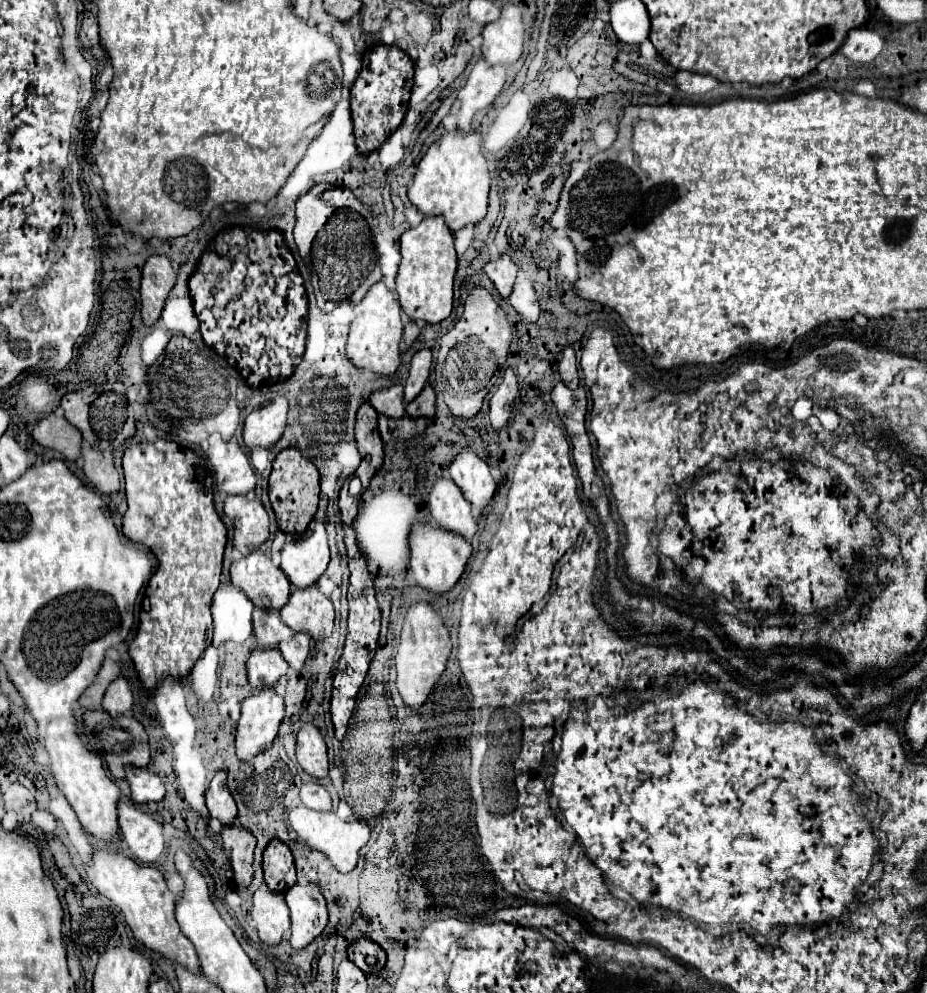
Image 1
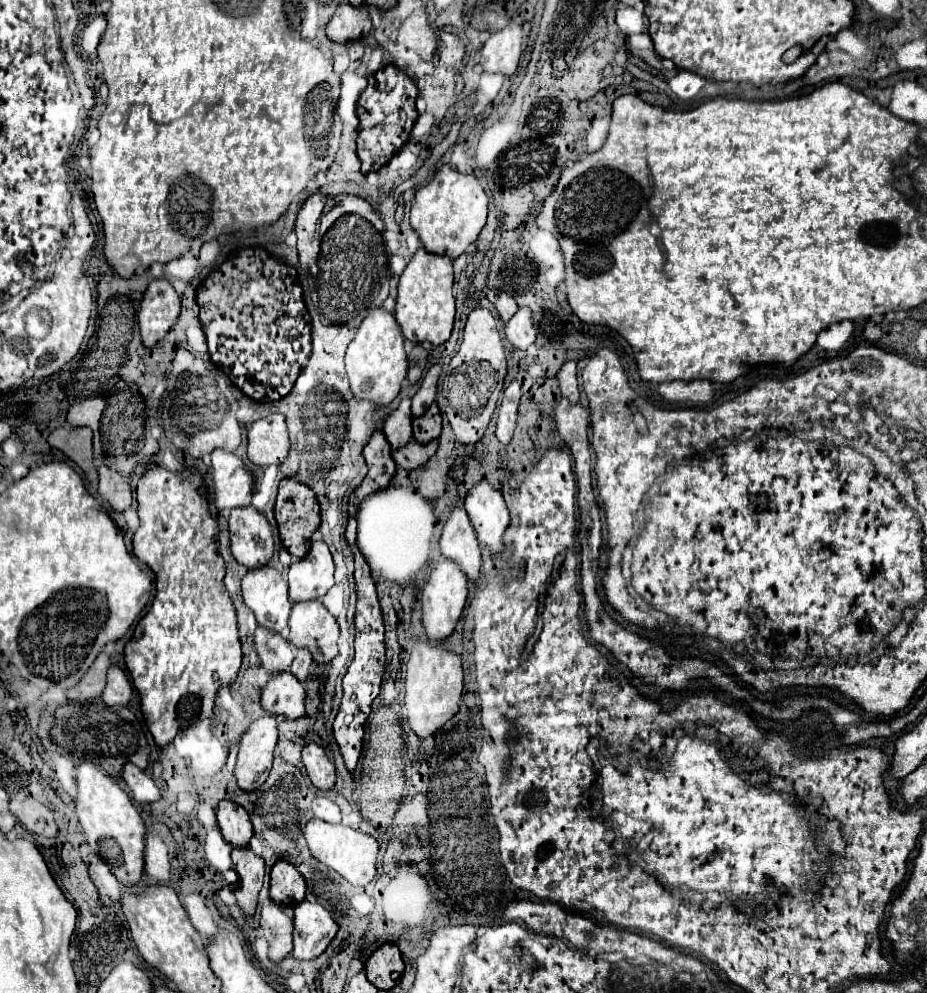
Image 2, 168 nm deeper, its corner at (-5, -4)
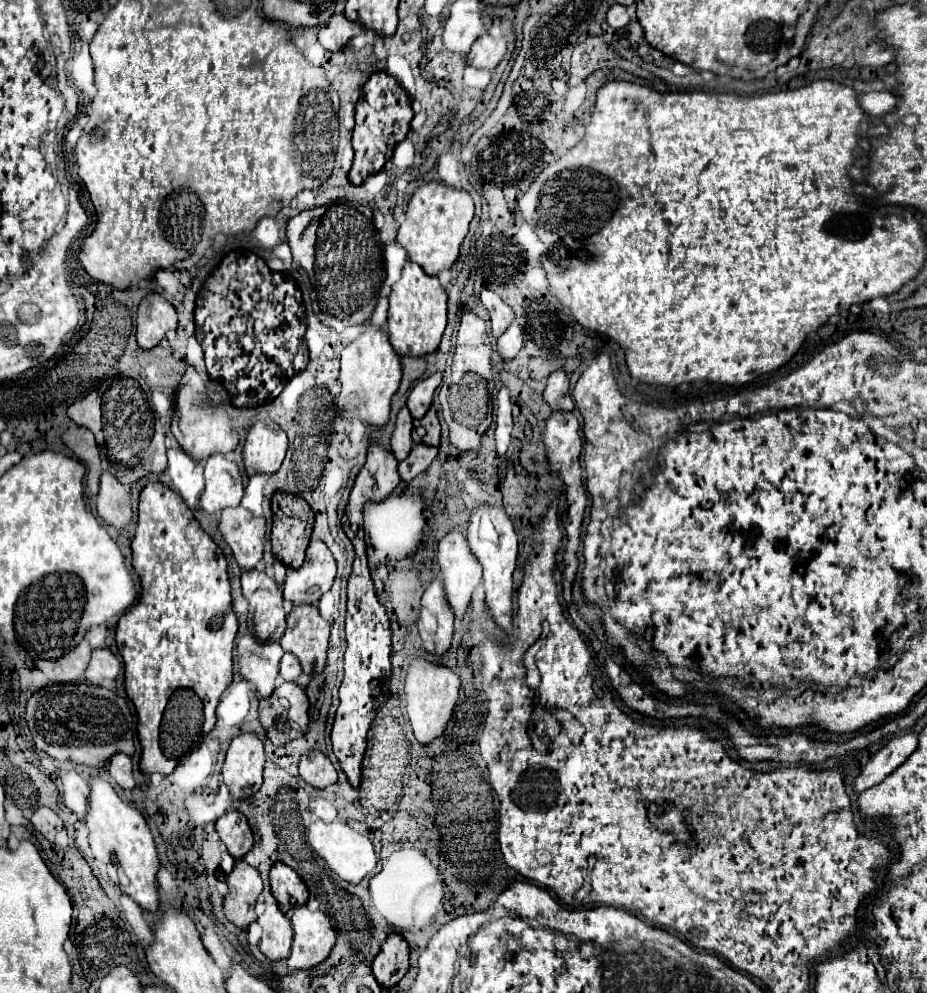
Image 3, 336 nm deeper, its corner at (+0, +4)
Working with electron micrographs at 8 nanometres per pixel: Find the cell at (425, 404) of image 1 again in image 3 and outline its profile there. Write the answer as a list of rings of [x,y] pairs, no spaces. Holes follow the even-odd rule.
[[[429,407],[429,411],[425,413],[425,417],[415,419],[413,421],[413,441],[415,443],[425,443],[425,445],[439,445],[439,433],[441,433],[441,425],[437,419],[437,413],[433,407]]]

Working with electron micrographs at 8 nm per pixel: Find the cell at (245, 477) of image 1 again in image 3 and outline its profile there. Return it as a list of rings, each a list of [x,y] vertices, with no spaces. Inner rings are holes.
[[[213,453],[205,465],[205,489],[199,507],[207,513],[217,513],[227,507],[237,507],[243,497],[243,479],[233,459],[223,453]]]

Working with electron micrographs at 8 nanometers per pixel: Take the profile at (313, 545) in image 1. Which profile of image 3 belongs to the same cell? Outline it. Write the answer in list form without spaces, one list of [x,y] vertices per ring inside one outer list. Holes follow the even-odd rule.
[[[313,539],[305,561],[299,569],[289,569],[283,585],[285,601],[289,603],[317,603],[319,597],[331,587],[337,567],[327,545]]]

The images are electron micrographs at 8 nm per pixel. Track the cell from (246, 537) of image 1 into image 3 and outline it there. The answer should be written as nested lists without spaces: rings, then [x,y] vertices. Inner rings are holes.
[[[241,505],[223,509],[219,531],[233,549],[241,569],[253,569],[257,561],[261,561],[265,547],[265,517],[257,517]]]

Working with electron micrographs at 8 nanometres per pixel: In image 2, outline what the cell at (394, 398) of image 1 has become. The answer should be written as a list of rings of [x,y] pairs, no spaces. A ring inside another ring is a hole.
[[[402,399],[400,407],[386,419],[384,437],[392,445],[392,449],[402,449],[412,439],[412,413],[410,399]]]

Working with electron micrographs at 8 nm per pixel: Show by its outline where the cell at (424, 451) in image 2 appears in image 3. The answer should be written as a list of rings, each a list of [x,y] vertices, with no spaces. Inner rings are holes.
[[[415,443],[413,449],[411,449],[411,453],[409,453],[409,457],[399,463],[399,475],[401,475],[401,479],[403,481],[411,481],[419,473],[423,473],[431,465],[431,461],[435,457],[437,457],[437,447]]]

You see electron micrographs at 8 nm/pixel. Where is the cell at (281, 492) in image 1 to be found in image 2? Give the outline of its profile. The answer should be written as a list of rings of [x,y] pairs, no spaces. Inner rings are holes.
[[[292,477],[282,479],[274,513],[282,545],[298,559],[306,557],[312,533],[320,525],[320,507],[312,489]]]

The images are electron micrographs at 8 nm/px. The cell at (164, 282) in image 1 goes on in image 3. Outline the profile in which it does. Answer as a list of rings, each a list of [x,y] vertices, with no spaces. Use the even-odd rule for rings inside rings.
[[[151,291],[137,309],[137,343],[141,349],[155,347],[169,329],[177,327],[175,307],[159,293]]]

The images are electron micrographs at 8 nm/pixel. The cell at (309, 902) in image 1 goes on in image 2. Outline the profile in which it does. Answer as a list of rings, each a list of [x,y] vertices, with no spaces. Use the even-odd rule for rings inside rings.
[[[302,901],[294,907],[294,959],[310,961],[320,957],[336,933],[336,921],[320,903]]]

